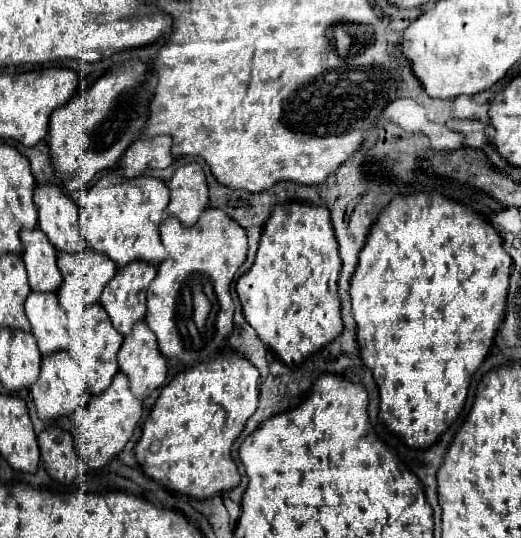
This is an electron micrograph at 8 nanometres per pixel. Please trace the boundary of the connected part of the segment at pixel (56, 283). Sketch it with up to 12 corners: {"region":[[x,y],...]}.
{"region":[[40,228],[20,232],[34,292],[56,292],[62,274]]}

